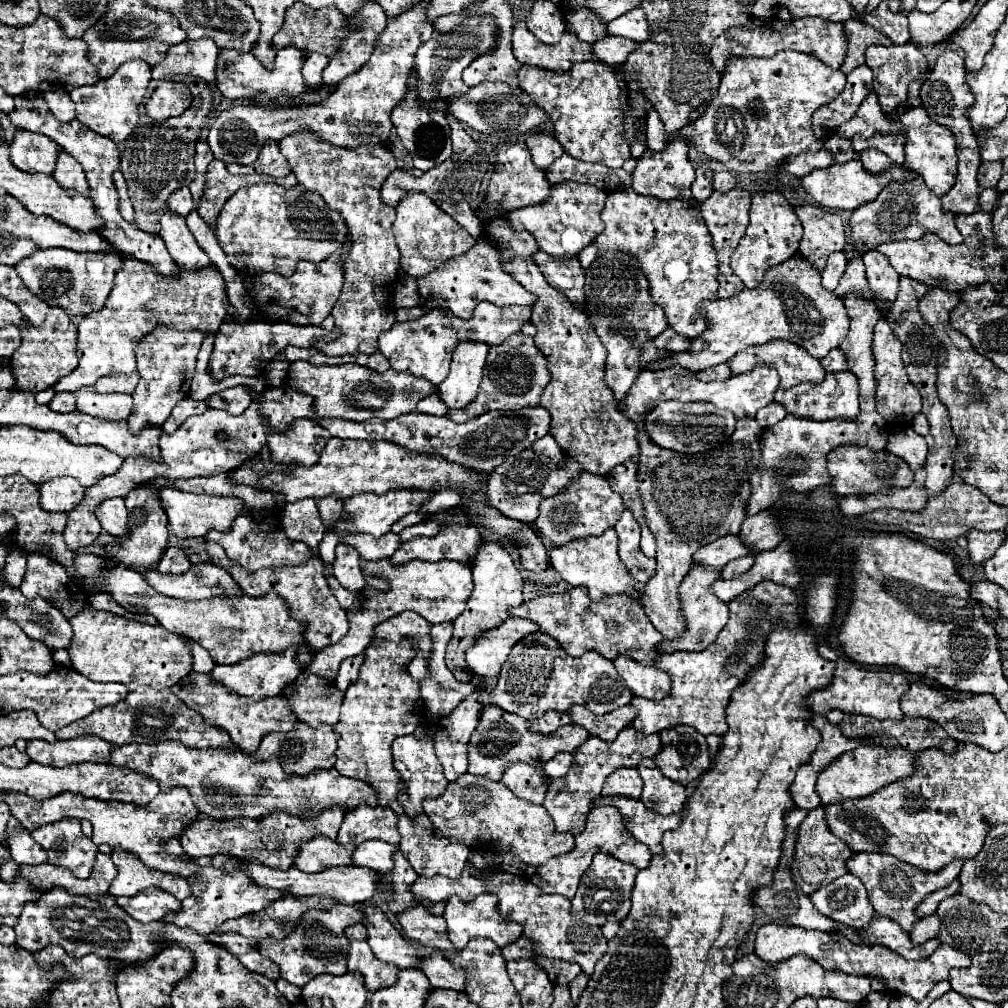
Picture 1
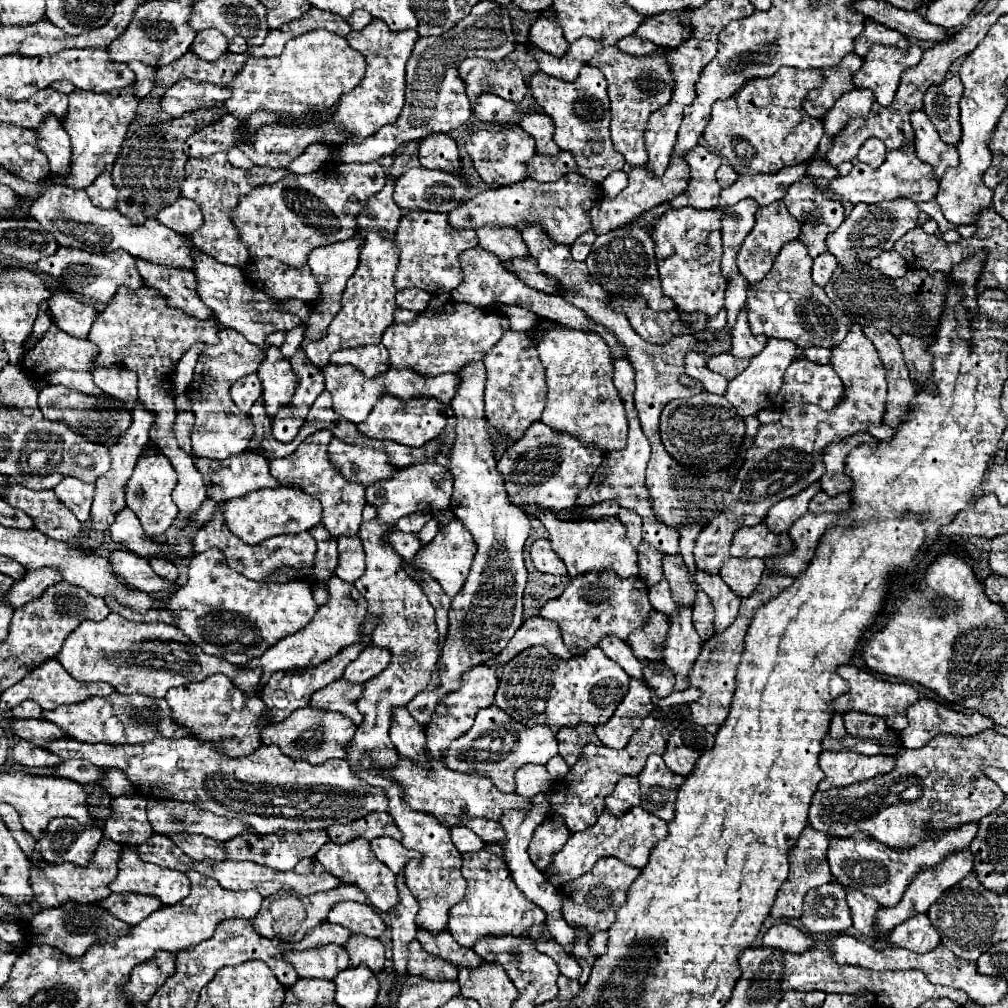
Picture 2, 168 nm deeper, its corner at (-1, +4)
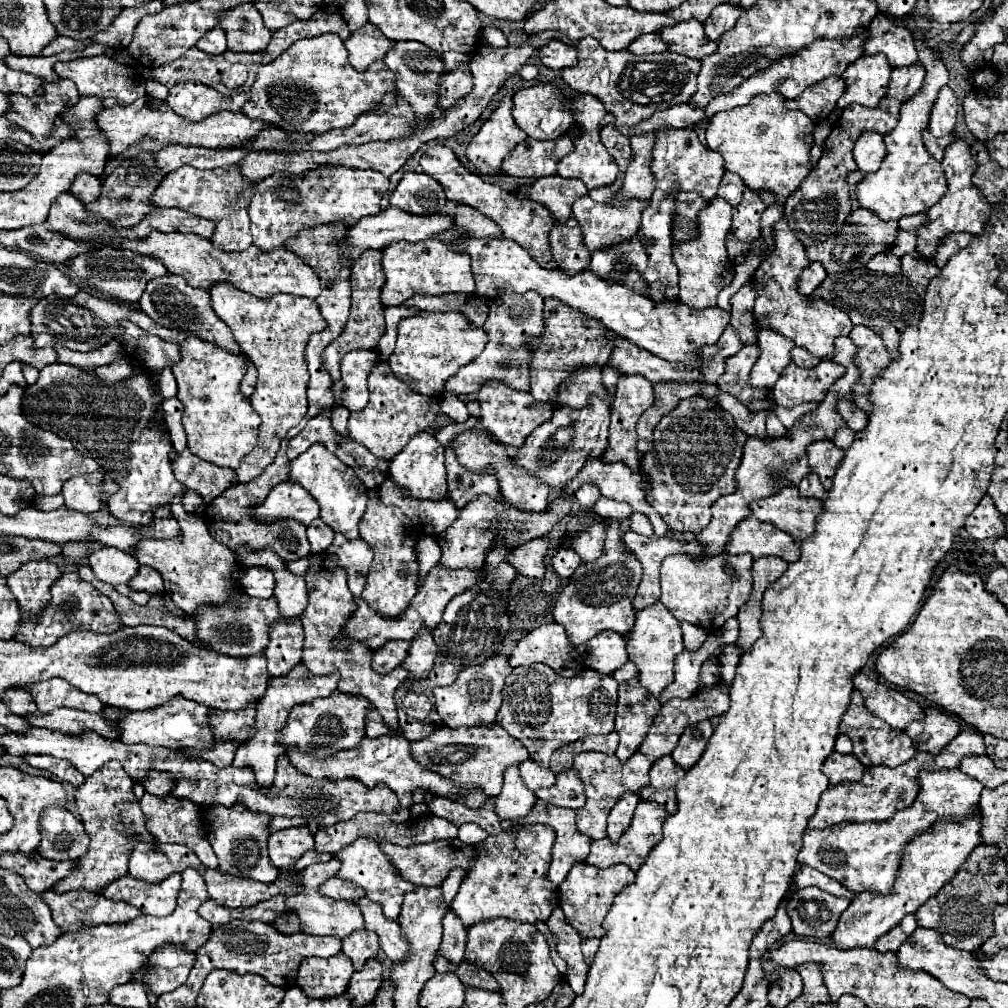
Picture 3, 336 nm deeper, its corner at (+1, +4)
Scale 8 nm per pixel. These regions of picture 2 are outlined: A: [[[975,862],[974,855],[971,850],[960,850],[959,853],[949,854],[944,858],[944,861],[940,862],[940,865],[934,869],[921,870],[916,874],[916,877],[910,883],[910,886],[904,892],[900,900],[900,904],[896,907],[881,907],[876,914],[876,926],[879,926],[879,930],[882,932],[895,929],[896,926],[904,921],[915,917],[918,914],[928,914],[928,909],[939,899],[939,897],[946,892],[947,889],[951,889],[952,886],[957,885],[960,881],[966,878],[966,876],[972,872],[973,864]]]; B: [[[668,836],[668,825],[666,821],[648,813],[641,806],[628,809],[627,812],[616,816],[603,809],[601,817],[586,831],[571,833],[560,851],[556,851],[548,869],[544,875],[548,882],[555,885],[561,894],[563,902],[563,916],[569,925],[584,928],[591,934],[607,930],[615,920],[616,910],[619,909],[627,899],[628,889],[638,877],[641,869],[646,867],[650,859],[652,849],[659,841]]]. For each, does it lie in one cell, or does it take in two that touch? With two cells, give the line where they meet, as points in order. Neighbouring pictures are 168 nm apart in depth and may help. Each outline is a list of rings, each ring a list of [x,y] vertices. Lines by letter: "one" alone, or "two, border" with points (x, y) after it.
A: one
B: two, border (640, 869), (627, 864), (616, 856), (604, 856), (587, 872), (558, 889)

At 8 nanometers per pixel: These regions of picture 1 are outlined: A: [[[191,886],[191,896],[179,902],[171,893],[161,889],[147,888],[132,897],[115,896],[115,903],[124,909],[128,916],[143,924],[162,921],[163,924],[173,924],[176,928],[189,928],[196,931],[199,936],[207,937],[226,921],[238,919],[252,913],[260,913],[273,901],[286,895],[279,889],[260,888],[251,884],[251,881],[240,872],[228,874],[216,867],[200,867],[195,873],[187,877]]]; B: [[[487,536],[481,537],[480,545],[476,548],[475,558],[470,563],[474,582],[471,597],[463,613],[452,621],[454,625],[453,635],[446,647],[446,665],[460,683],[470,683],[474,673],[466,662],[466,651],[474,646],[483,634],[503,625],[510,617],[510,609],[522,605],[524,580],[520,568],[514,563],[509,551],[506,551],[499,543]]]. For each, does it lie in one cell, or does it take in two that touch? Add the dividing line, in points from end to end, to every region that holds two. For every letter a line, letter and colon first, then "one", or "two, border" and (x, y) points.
A: two, border (179, 902), (179, 908), (176, 911), (170, 911), (162, 920)
B: one

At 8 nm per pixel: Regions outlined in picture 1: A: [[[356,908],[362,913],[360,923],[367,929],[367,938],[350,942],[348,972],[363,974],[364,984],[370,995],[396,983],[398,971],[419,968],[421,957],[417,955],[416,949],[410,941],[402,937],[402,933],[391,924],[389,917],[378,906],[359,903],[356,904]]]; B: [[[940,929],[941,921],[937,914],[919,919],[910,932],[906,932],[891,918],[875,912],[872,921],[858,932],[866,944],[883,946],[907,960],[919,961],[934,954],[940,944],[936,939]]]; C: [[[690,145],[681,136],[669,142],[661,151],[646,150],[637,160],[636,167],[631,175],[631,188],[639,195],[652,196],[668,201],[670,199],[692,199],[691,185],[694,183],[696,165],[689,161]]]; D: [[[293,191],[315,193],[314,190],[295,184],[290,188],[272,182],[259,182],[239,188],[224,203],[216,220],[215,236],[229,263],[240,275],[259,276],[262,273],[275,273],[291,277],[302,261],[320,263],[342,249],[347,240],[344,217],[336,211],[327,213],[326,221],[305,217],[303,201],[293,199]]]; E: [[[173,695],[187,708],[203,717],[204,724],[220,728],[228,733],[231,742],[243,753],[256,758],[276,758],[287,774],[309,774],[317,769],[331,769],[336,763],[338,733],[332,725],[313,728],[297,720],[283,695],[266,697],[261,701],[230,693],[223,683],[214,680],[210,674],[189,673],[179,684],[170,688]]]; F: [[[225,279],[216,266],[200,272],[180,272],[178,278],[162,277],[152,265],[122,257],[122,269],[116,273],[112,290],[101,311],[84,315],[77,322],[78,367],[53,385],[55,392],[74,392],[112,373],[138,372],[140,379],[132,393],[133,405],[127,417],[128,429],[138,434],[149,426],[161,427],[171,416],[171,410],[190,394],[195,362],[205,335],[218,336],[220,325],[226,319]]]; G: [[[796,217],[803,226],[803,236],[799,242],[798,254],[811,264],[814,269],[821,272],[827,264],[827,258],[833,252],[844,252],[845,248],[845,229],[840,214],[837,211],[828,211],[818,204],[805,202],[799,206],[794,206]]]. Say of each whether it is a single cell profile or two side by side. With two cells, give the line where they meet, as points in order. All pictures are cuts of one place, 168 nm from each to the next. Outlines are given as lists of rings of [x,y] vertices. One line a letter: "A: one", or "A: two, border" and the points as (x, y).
A: two, border (367, 940), (370, 949), (380, 960), (393, 963), (400, 969)
B: two, border (908, 932), (908, 936), (916, 944), (935, 938)
C: one
D: one
E: two, border (298, 721), (287, 731), (271, 731), (267, 733), (260, 740), (256, 751), (251, 753)
F: two, border (203, 336), (195, 329), (176, 331), (158, 325), (135, 346), (137, 371)
G: one

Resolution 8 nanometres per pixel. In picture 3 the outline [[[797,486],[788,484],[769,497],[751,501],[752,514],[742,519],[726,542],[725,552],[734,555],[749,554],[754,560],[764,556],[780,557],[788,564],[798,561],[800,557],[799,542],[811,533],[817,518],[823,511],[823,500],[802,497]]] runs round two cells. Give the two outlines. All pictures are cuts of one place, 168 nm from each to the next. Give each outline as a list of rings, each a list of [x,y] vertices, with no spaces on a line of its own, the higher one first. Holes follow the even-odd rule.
[[[795,485],[781,486],[779,491],[771,493],[769,497],[751,501],[749,507],[758,520],[776,525],[778,529],[785,531],[800,542],[810,537],[811,533],[814,533],[817,518],[823,511],[823,500],[802,497],[798,493]]]
[[[755,515],[742,519],[726,542],[725,552],[749,554],[754,560],[764,556],[780,557],[788,564],[800,557],[799,542],[774,524],[762,522]]]

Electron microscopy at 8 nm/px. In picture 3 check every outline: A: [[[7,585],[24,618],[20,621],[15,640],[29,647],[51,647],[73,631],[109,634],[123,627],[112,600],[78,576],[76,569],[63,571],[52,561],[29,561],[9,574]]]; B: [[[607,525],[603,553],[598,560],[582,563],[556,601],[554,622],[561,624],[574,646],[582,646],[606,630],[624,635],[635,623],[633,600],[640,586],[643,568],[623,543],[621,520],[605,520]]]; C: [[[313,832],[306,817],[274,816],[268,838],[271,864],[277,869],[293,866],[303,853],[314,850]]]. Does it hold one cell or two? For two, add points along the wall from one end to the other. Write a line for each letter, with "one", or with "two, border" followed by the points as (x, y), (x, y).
A: two, border (64, 571), (51, 585), (49, 602), (39, 613), (24, 617)
B: one
C: two, border (308, 826), (290, 826), (271, 833)

